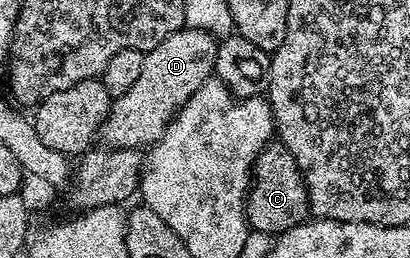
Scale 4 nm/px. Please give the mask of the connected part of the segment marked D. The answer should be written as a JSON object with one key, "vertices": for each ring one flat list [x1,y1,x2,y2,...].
{"vertices":[[186,26,146,52,138,80,110,105,108,117,99,133,106,143,104,145,139,150,155,144,178,109,203,82,212,77,217,46,216,37,209,32]]}

